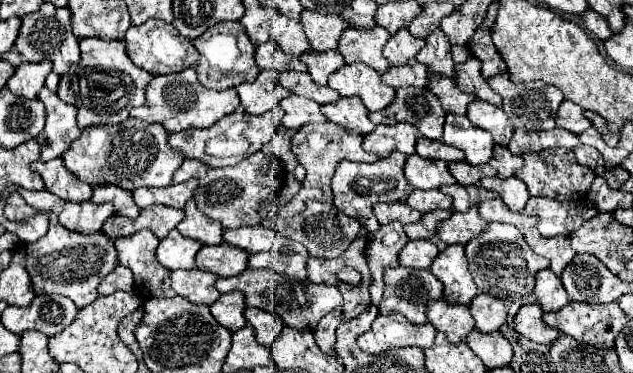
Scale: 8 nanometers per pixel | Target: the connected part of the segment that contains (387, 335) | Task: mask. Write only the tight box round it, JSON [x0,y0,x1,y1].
[358,315,436,353]

